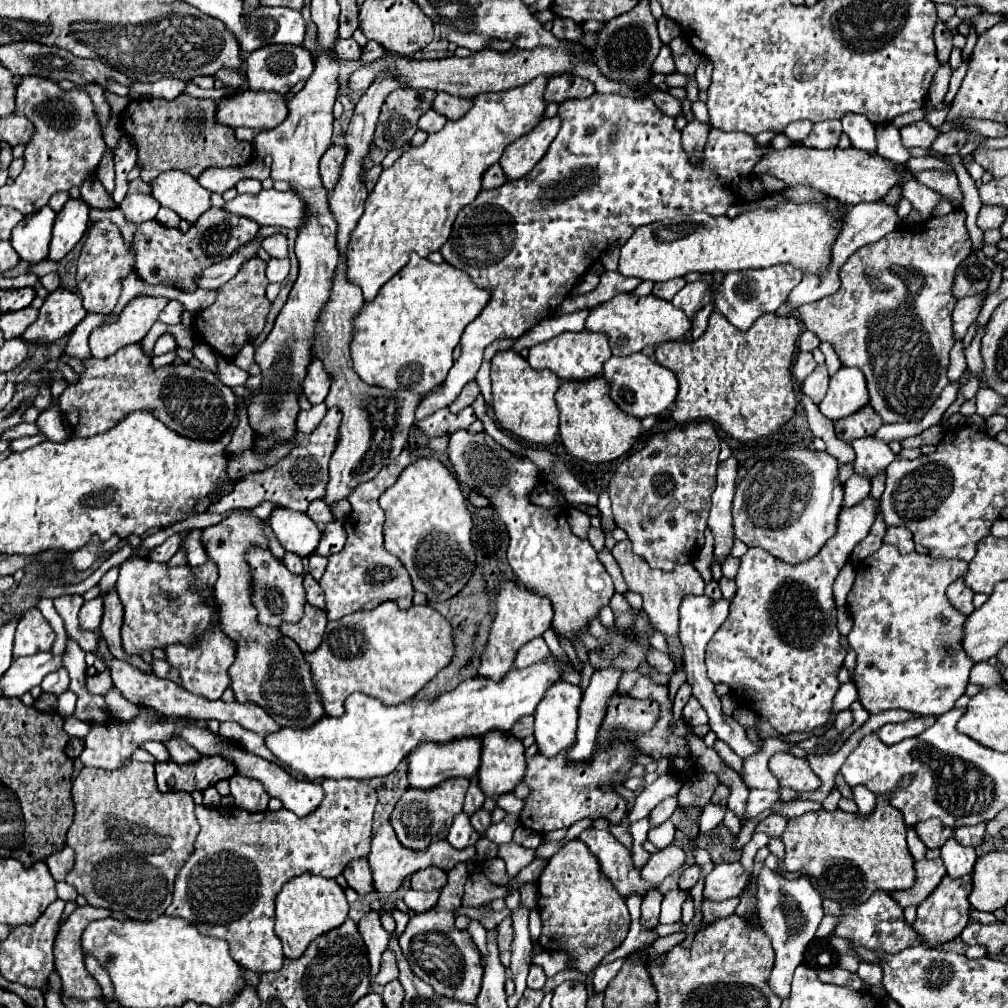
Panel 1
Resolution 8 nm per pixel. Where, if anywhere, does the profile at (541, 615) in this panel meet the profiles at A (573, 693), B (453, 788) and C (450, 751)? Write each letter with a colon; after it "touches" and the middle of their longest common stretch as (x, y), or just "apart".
A: apart
B: apart
C: apart

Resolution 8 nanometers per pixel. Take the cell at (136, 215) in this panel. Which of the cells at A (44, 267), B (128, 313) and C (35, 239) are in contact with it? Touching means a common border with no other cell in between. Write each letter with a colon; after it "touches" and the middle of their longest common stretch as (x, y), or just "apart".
A: apart
B: apart
C: apart

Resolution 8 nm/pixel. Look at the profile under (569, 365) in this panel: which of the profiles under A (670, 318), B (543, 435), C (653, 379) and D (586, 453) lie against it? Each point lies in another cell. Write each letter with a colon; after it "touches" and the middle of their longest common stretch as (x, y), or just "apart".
A: touches (606, 338)
B: touches (543, 369)
C: touches (603, 365)
D: touches (581, 380)

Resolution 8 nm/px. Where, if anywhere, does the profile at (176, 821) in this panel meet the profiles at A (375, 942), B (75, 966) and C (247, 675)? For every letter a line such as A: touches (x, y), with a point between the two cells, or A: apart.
A: apart
B: touches (100, 907)
C: apart

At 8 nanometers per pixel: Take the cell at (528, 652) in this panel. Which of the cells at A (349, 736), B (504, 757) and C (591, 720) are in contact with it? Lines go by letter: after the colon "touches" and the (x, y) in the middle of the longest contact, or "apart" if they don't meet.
A: touches (533, 664)
B: apart
C: apart

